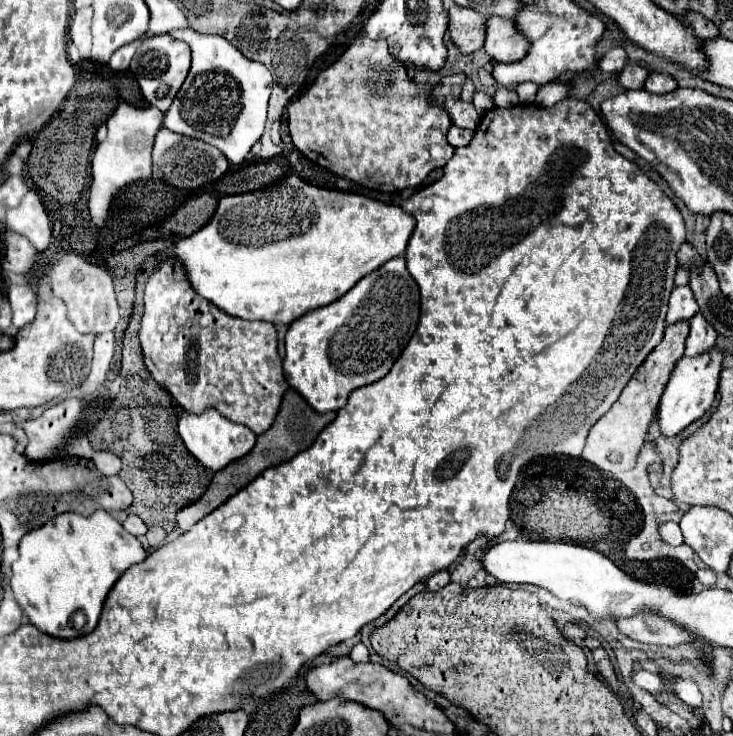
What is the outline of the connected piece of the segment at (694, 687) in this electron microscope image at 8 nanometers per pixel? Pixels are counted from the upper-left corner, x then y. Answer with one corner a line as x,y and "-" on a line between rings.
678,680
672,686
672,694
680,702
684,702
684,704
688,704
692,708
702,708
702,694
700,694
698,684
694,680

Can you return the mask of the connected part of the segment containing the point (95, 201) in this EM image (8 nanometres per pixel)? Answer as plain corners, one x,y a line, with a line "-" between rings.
118,104
118,110
114,110
114,114
108,118
106,126
108,126
108,136
104,142
100,142
94,150
92,156
92,186
90,186
90,216
92,222
102,228
102,222
106,222
108,218
108,210
110,210
110,200
104,196
104,184
116,184
116,168
138,168
140,172
146,174
146,166
150,166
152,172
152,146
154,146
154,136
158,132
158,128
162,126
162,118
164,114
154,108
136,108
132,104

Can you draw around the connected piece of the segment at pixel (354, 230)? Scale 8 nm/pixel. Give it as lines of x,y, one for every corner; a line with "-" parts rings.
286,176
280,182
286,182
286,184
278,186
278,182
276,182
274,186
268,186
268,188
256,190
256,192
224,196
220,200
212,220
204,228
200,228
192,236
186,236
186,238
178,240
178,244
174,246
172,258
176,258
184,266
186,276
188,276
194,292
198,292
202,298
214,302
214,306
218,306
222,312
226,312
230,316
236,316
236,318
242,318
242,320
266,320
266,322
272,322
272,324
286,324
288,326
296,318
300,318
302,314
306,314
310,310
316,310
316,308
322,308
326,304
332,304
334,300
344,296
350,288
354,288
360,278
370,274
374,268
380,268
390,258
402,256
406,252
410,232
414,230
414,218
410,218
396,204
384,204
384,202
378,202
378,200
372,200
372,198
366,198
366,196
360,196
360,194
348,194
348,192
318,188
318,186
302,182
298,176

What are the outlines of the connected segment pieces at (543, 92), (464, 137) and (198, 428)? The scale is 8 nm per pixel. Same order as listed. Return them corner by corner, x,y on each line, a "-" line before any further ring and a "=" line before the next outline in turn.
550,82
550,84
546,84
546,86
542,86
542,88
538,90
536,104
538,104
538,106
554,106
556,102
564,100
566,96
570,96
570,90
572,90
570,84
=
452,126
452,128
450,128
450,140
448,140
448,144
454,146
454,148
466,146
466,144
470,142
470,136
472,136
472,132
462,130
462,128
458,128
458,126
=
204,410
198,416
190,416
186,412
182,412
180,422
178,422
178,434
186,446
186,450
206,468
210,468
212,472
218,472
222,468
226,468
230,462
246,456
254,444
256,444
256,436
250,432
250,428
234,424
226,418
222,418
218,414
218,410

